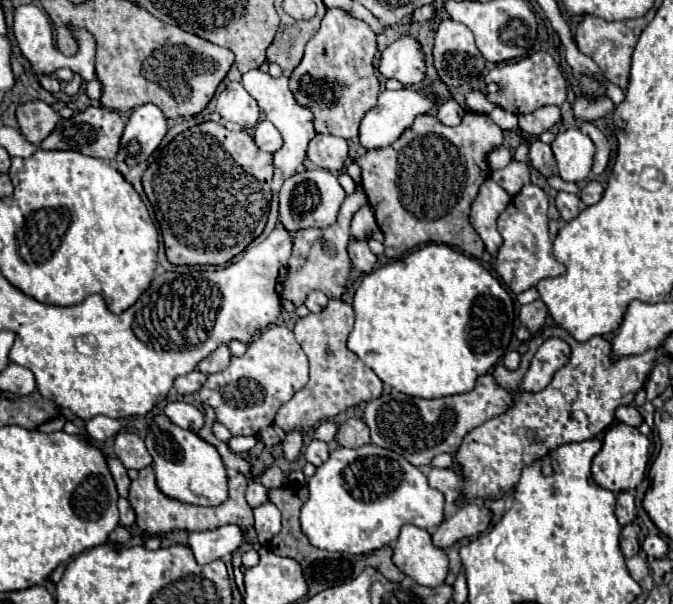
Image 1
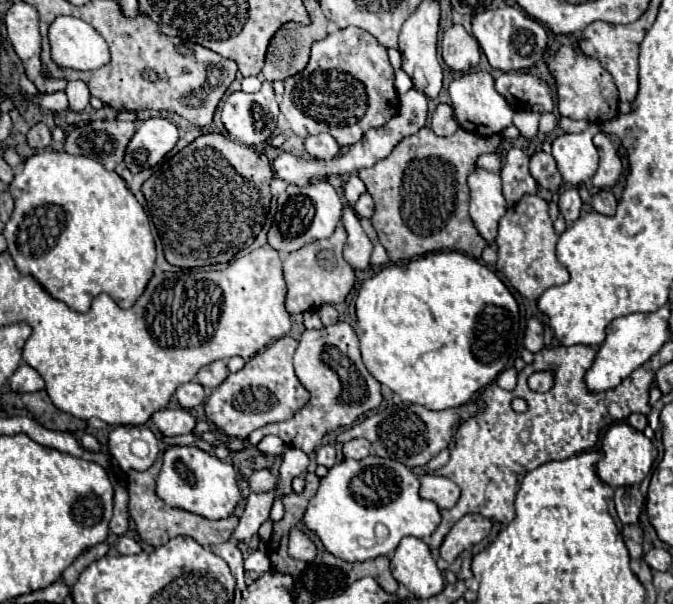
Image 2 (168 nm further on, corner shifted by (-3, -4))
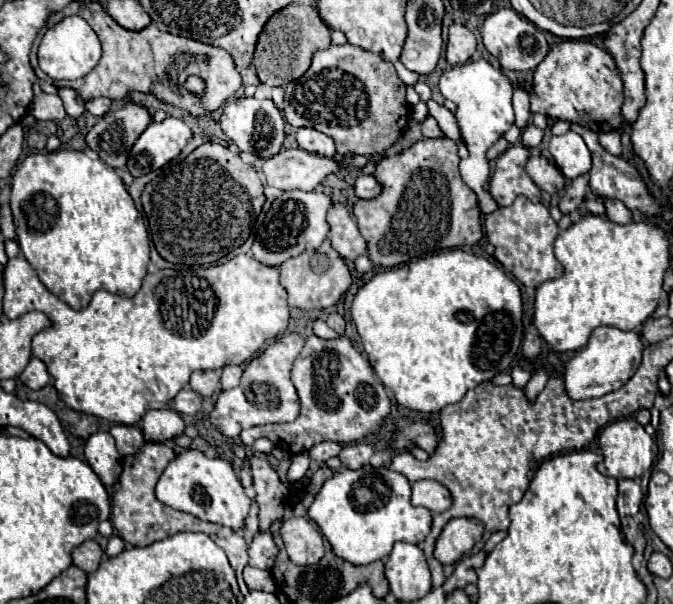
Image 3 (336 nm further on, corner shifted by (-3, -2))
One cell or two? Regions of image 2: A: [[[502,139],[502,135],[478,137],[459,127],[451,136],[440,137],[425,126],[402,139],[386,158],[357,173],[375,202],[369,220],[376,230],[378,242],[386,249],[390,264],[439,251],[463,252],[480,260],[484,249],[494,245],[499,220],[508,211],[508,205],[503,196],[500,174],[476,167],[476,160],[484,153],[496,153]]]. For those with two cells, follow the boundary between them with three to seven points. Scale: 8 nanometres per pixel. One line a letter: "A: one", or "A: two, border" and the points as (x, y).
A: two, border (477, 167), (466, 178), (466, 185), (469, 189), (468, 213), (477, 231), (489, 244)

